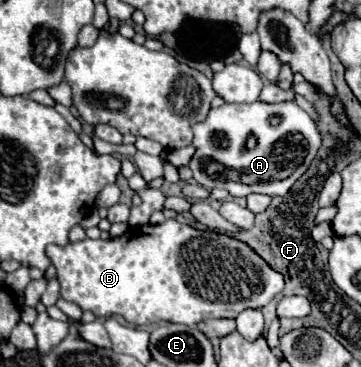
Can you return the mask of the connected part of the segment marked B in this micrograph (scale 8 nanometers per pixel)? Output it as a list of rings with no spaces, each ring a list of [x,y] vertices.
[[[166,219],[160,225],[138,225],[114,239],[84,239],[68,243],[66,247],[48,245],[46,257],[56,267],[60,295],[66,301],[92,311],[96,317],[120,315],[132,325],[150,325],[156,321],[170,321],[182,325],[196,325],[208,317],[236,317],[240,311],[264,307],[274,295],[284,289],[284,277],[268,267],[246,243],[216,231],[198,231],[190,225]]]

